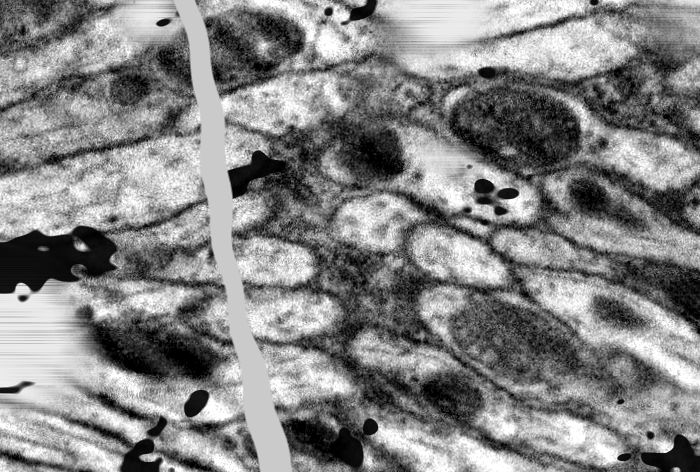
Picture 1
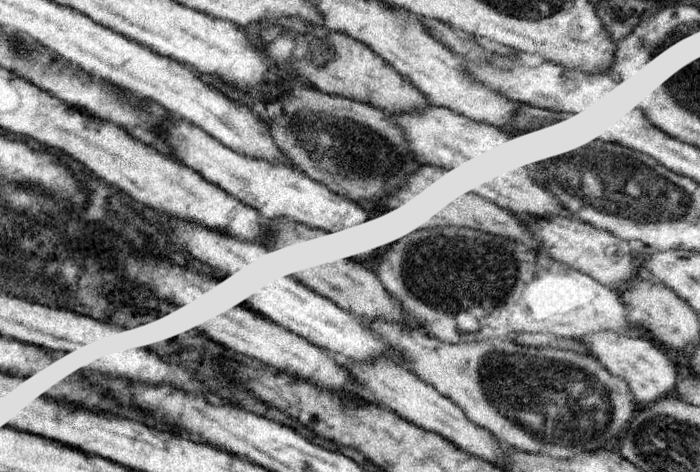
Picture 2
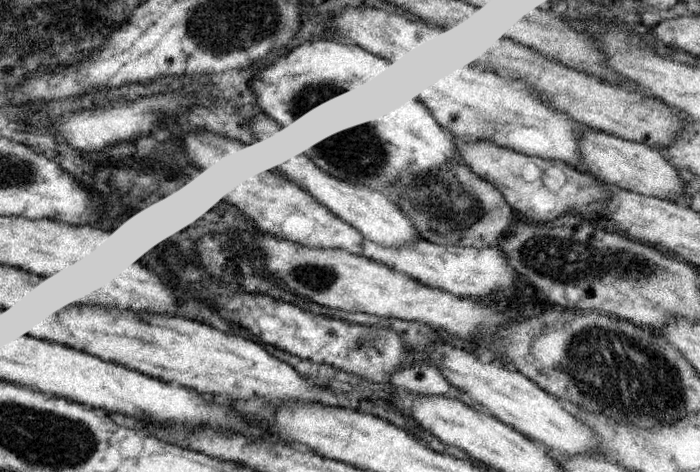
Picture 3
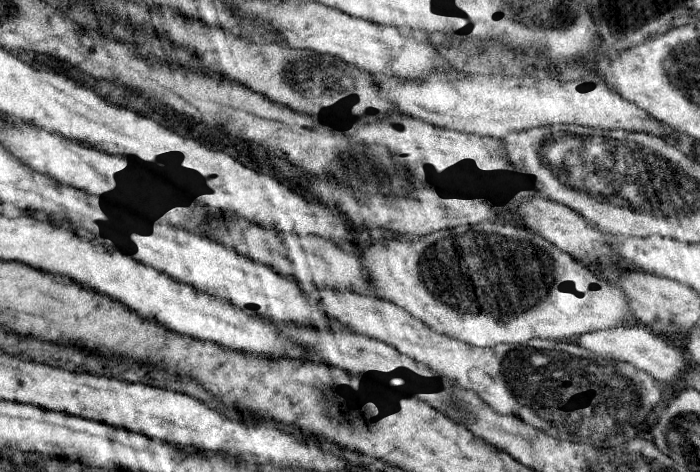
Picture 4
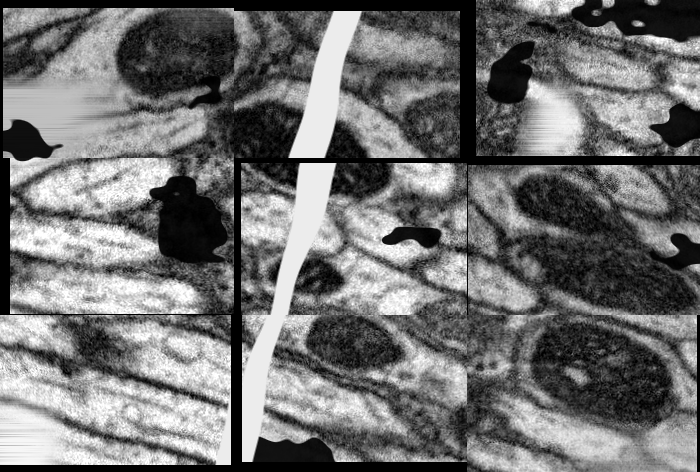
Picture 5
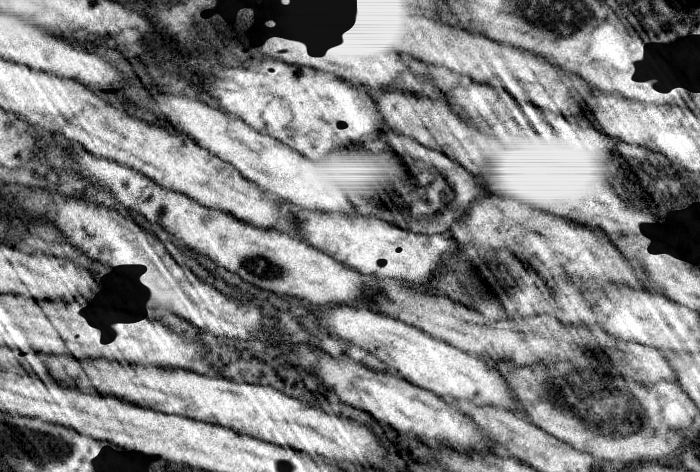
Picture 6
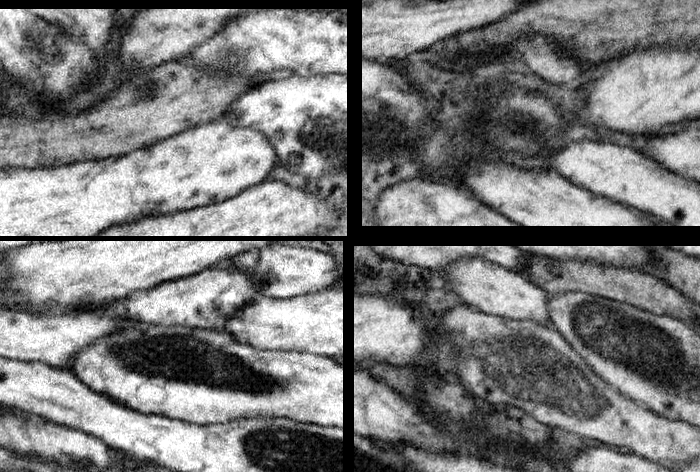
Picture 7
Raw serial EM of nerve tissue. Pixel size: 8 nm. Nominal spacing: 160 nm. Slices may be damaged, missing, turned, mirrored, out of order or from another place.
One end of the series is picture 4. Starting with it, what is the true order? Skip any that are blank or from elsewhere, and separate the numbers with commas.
4, 2, 6, 3, 5, 1, 7

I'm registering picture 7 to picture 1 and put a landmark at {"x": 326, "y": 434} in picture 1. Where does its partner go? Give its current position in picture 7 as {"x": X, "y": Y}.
{"x": 305, "y": 443}

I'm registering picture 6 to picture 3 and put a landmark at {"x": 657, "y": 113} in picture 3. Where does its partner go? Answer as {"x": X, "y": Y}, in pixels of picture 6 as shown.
{"x": 632, "y": 103}

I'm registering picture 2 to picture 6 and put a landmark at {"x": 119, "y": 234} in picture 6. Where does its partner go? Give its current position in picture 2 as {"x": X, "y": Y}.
{"x": 78, "y": 183}

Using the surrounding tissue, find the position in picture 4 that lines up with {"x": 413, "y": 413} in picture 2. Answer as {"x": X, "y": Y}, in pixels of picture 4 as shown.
{"x": 445, "y": 411}

